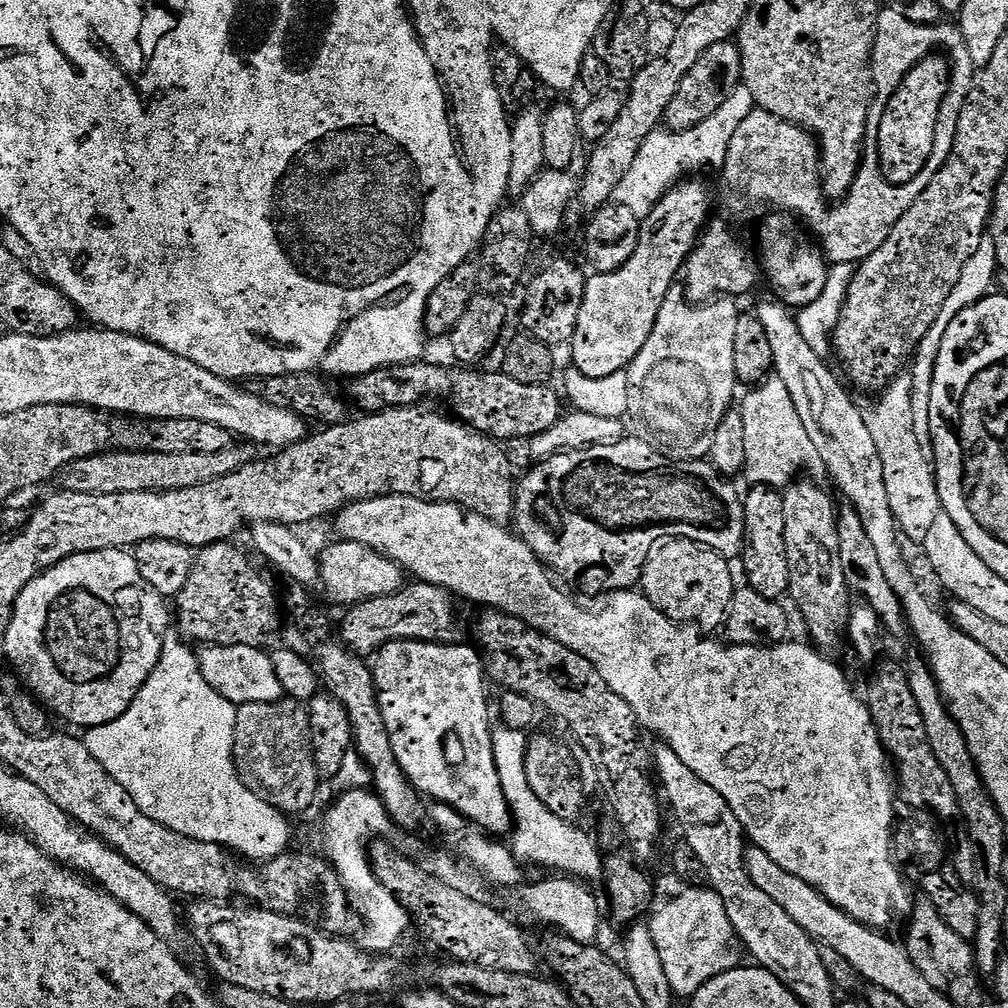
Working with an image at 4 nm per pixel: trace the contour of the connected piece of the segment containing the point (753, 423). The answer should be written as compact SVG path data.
M769 375L748 394L739 409L745 437L744 478L755 487L784 488L795 479L796 472L807 462L817 461L819 456L806 433L805 424L792 402L790 392L779 376Z

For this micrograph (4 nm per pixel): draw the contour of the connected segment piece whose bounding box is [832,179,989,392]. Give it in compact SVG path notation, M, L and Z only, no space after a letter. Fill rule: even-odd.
M935 179L930 186L926 186L926 190L922 190L920 197L894 226L886 242L859 263L857 273L850 282L841 316L832 332L832 347L835 359L840 359L840 364L848 375L847 383L852 388L861 388L864 392L872 392L875 388L883 390L905 371L904 363L907 362L908 355L927 338L936 319L941 318L946 300L961 277L963 267L978 248L982 234L989 227L989 194L954 194L950 198L944 198L944 184L946 182Z

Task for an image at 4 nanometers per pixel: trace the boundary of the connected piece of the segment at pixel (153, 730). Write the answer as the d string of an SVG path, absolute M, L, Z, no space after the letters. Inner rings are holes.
M169 643L165 647L156 668L126 714L109 724L87 729L82 736L84 744L92 757L107 770L110 778L127 790L128 797L162 826L192 840L218 844L241 857L249 856L252 862L267 862L285 855L292 840L292 828L287 818L280 816L279 807L257 795L236 771L233 752L237 705L211 688L200 669L197 653L187 643L179 643Z

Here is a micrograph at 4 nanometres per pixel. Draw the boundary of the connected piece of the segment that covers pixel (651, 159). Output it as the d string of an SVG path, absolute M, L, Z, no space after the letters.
M737 86L730 94L730 98L726 98L726 102L718 106L716 113L698 126L685 132L671 130L651 132L640 148L640 155L634 158L634 164L630 166L628 172L621 178L620 184L617 185L615 199L632 212L644 214L651 210L685 173L695 173L692 172L695 168L720 170L726 162L726 150L730 150L730 138L734 138L738 126L742 126L742 122L746 122L746 118L753 111L750 90Z

